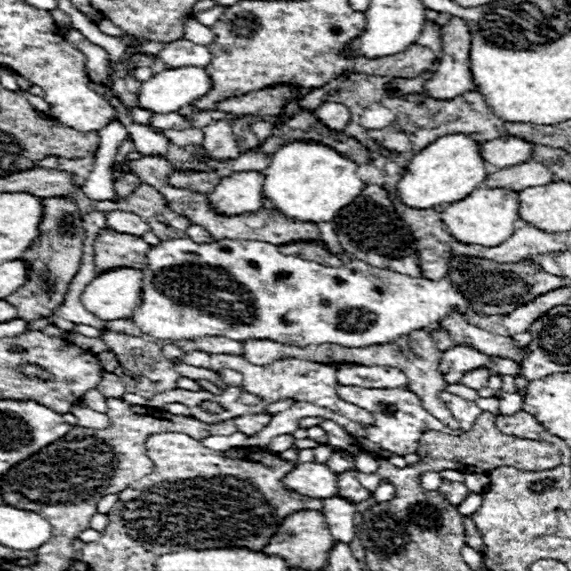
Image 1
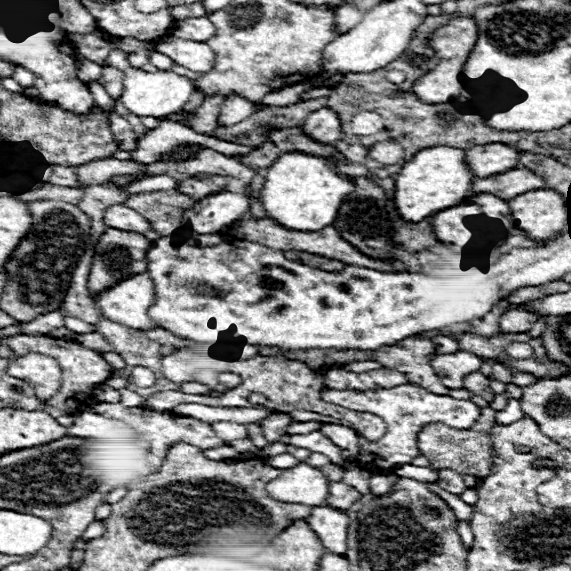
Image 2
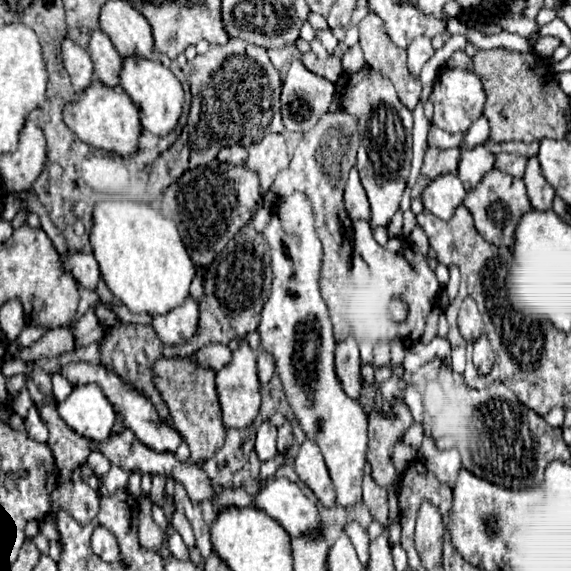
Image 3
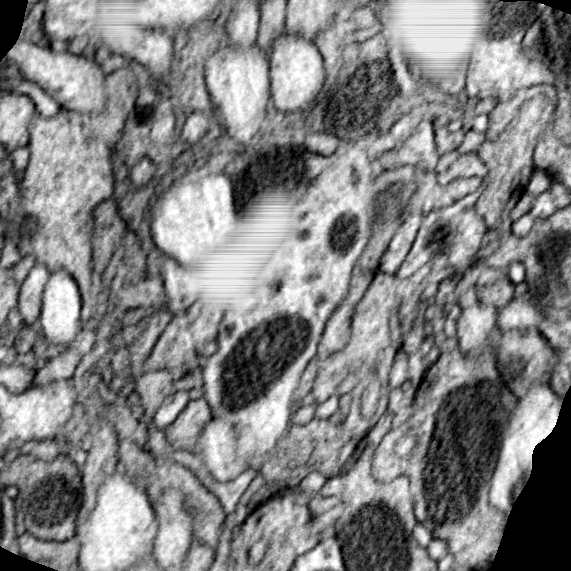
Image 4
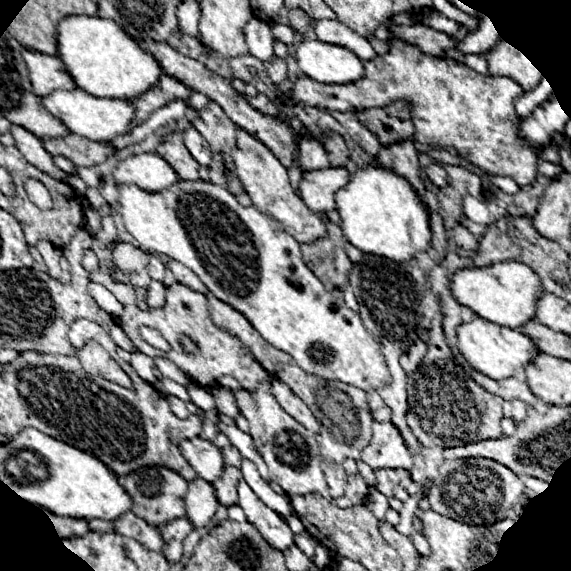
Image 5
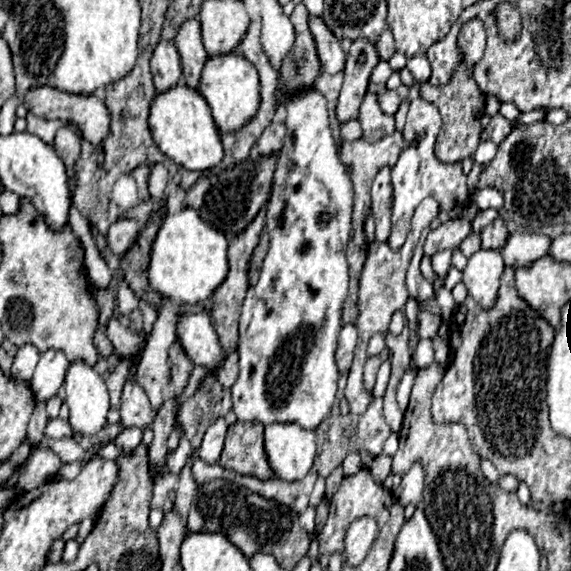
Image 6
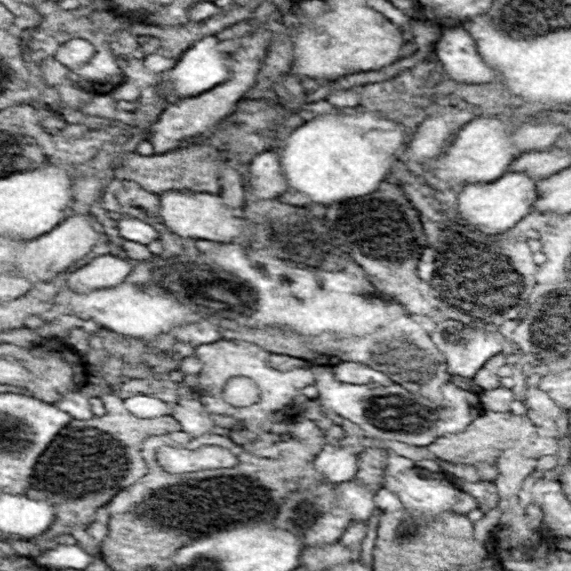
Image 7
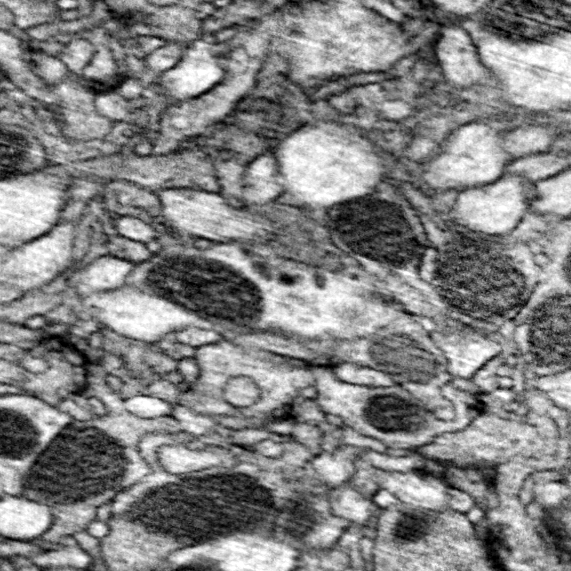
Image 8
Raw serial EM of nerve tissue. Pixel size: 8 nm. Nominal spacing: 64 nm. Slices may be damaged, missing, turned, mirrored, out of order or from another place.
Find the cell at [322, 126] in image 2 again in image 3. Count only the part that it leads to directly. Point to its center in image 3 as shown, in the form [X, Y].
[84, 267]

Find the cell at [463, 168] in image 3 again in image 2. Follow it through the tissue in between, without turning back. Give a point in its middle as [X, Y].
[331, 526]

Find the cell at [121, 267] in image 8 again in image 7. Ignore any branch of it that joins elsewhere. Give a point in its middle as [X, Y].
[105, 272]

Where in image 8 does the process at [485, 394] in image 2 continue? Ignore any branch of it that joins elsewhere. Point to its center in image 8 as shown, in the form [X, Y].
[486, 379]

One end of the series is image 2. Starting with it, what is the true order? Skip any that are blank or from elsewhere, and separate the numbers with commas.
2, 6, 1, 4, 5, 8, 7, 3

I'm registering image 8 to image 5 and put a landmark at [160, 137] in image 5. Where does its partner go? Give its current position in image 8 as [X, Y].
[96, 243]

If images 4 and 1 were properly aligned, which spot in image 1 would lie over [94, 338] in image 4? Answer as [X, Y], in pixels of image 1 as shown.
[165, 128]

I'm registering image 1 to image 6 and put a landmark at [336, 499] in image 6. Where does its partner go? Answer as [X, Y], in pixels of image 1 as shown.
[75, 347]

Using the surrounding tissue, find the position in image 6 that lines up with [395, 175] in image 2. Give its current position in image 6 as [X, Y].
[181, 171]

